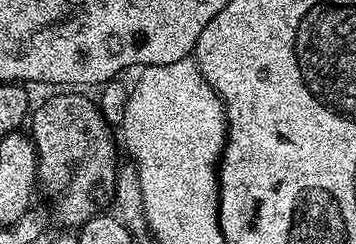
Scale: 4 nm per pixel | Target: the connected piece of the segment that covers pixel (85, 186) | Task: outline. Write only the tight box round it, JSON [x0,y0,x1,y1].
[28,92,118,228]

